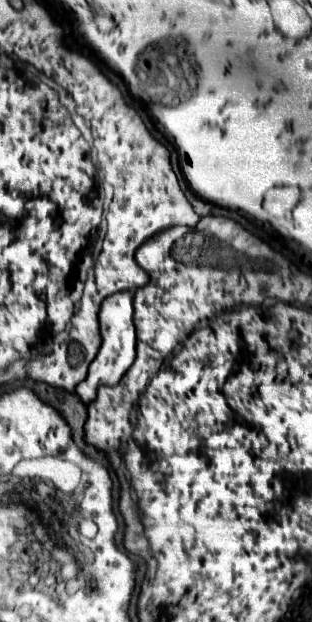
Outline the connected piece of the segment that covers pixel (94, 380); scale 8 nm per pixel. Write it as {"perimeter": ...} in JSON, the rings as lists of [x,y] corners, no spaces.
{"perimeter":[[[115,292],[103,300],[99,310],[99,330],[101,330],[101,348],[97,358],[89,366],[87,378],[75,388],[81,402],[91,404],[97,396],[99,386],[115,386],[129,370],[135,360],[135,324],[133,324],[133,296],[131,292]]]}

